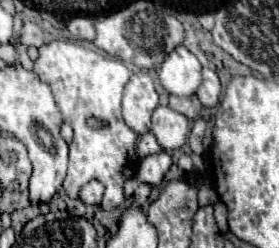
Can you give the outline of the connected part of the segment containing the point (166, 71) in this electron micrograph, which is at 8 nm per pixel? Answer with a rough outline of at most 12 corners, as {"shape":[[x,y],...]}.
{"shape":[[176,46],[158,78],[170,94],[190,96],[202,82],[202,66]]}

